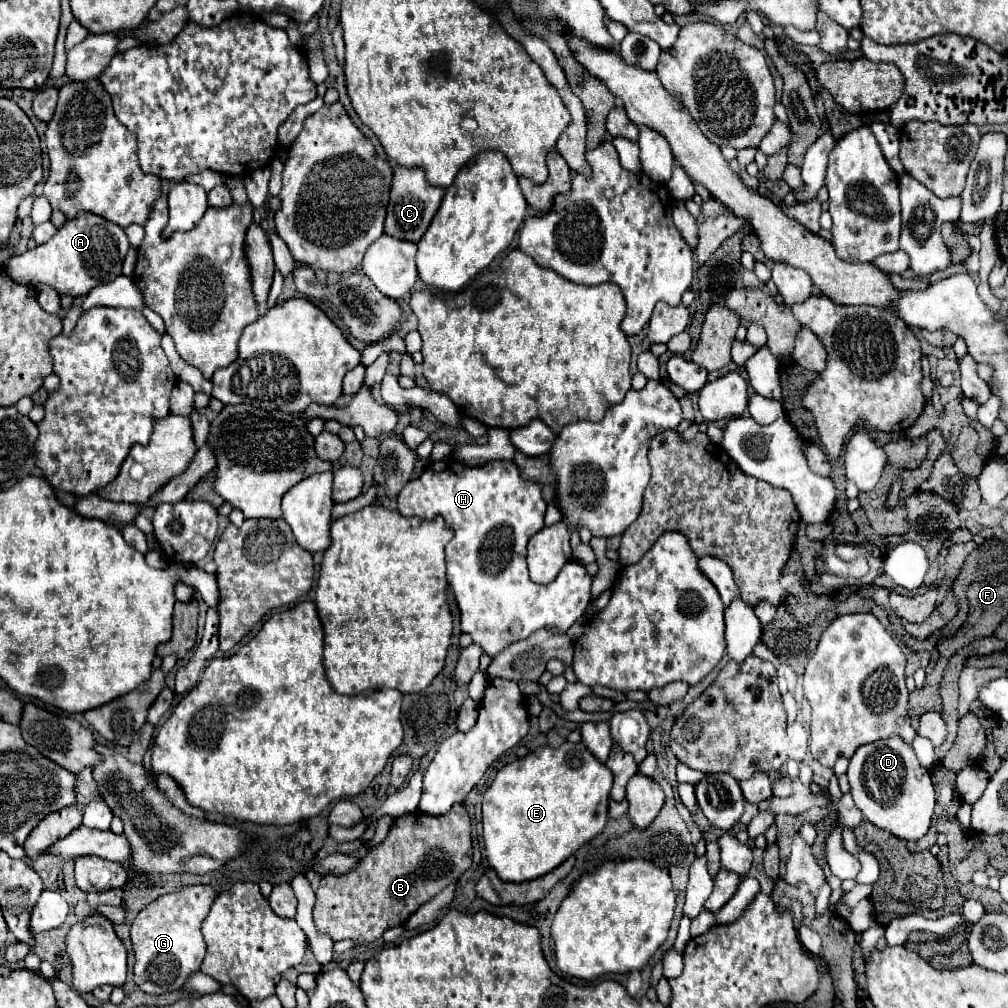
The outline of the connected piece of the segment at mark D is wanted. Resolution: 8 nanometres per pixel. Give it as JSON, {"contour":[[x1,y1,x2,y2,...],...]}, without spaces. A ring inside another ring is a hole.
{"contour":[[895,736,861,746,851,758,847,778,851,796,867,822,903,840,919,840,927,834,935,808,933,782,929,772,919,764,913,748,901,738]]}

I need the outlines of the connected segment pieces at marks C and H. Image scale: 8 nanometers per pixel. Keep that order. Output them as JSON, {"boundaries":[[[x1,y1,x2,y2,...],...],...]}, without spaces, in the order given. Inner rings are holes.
{"boundaries":[[[395,162,391,166,393,166,393,184,391,184,391,200,387,206,387,218,385,218,385,234,395,236,399,240,419,242,425,230,429,228,435,212,439,210,445,190,429,184,423,168,405,168]],[[445,458,431,462,427,470,411,480,397,496,397,508,403,516,417,516,423,520,435,520,441,516,447,522,447,528,453,530,453,538,445,548,447,554,447,582,455,594,457,606,461,610,461,632,471,634,473,642,479,644,489,656,497,656,509,644,527,638,539,628,557,628,567,632,567,628,583,616,591,600,591,582,593,576,587,574,587,568,569,560,565,568,557,574,557,584,535,584,529,578,527,570,527,542,529,538,543,528,545,500,539,484,533,480,523,480,519,468,513,462,491,462,485,466,465,466,455,458]]]}

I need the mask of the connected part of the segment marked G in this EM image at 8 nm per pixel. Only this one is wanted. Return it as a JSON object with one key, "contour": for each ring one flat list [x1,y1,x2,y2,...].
{"contour":[[187,886,181,892,167,894,155,902,151,902,145,910,141,910,131,924,131,942,135,950,135,984,147,994,165,994,179,990,187,978,199,970,205,958,205,940,201,936,201,922,207,916,209,906,217,898,211,886]]}

